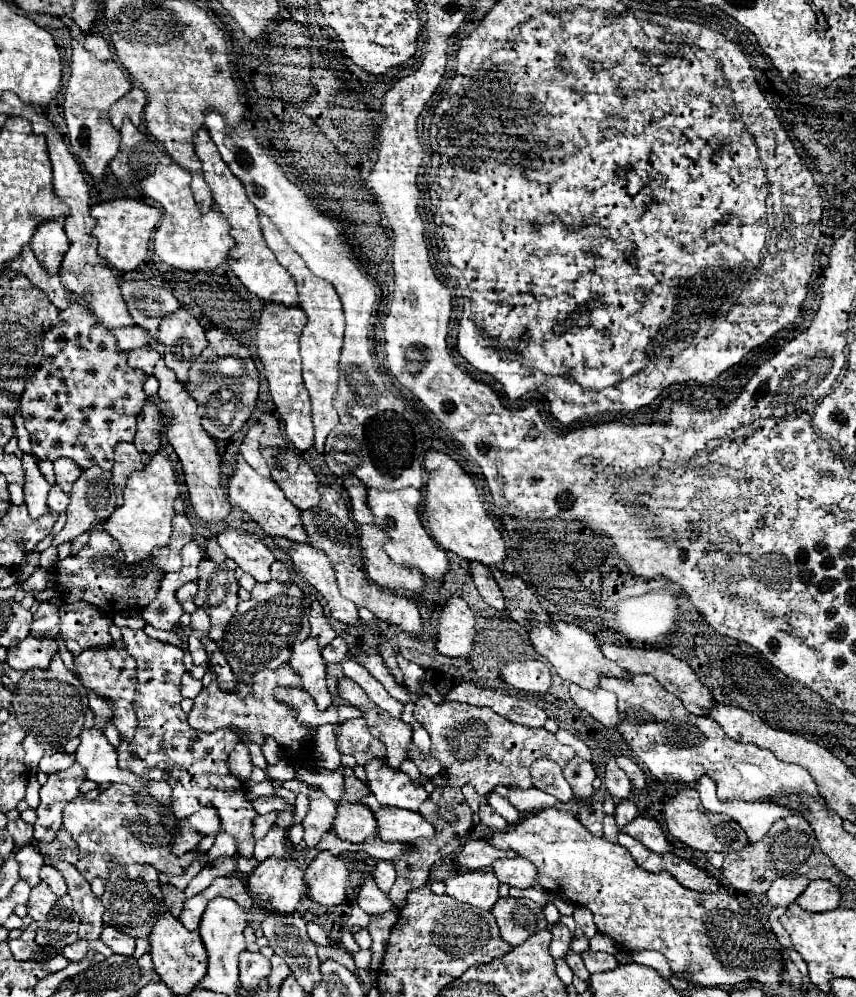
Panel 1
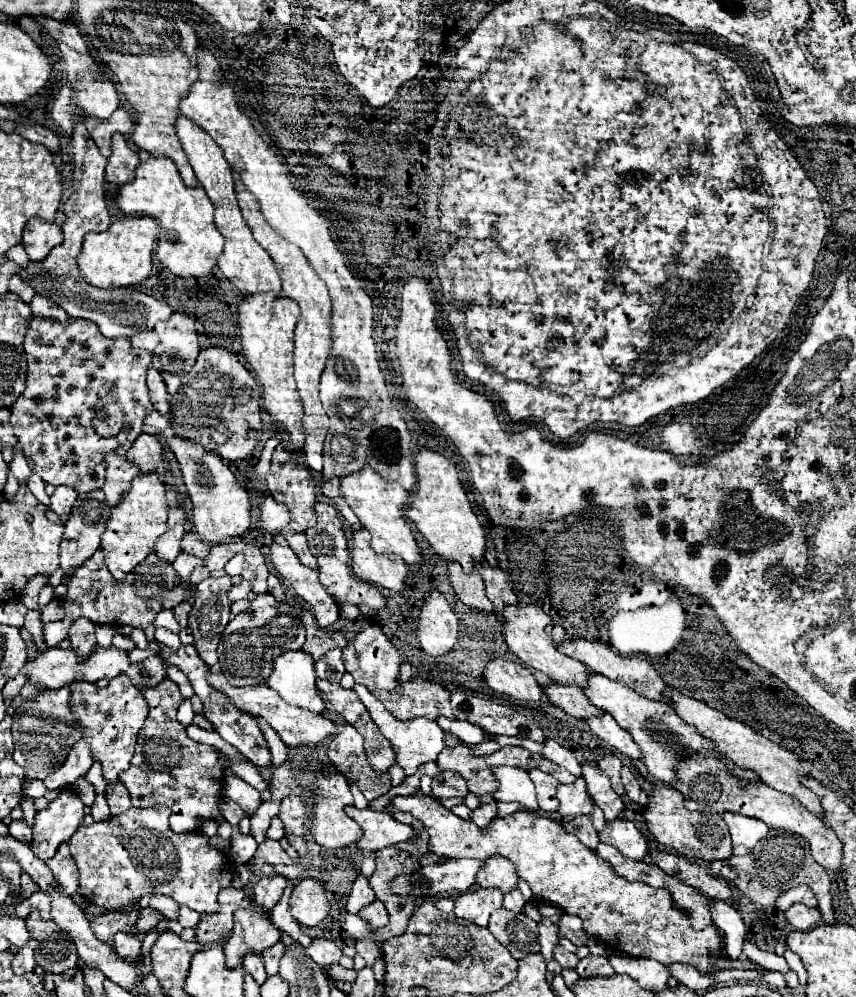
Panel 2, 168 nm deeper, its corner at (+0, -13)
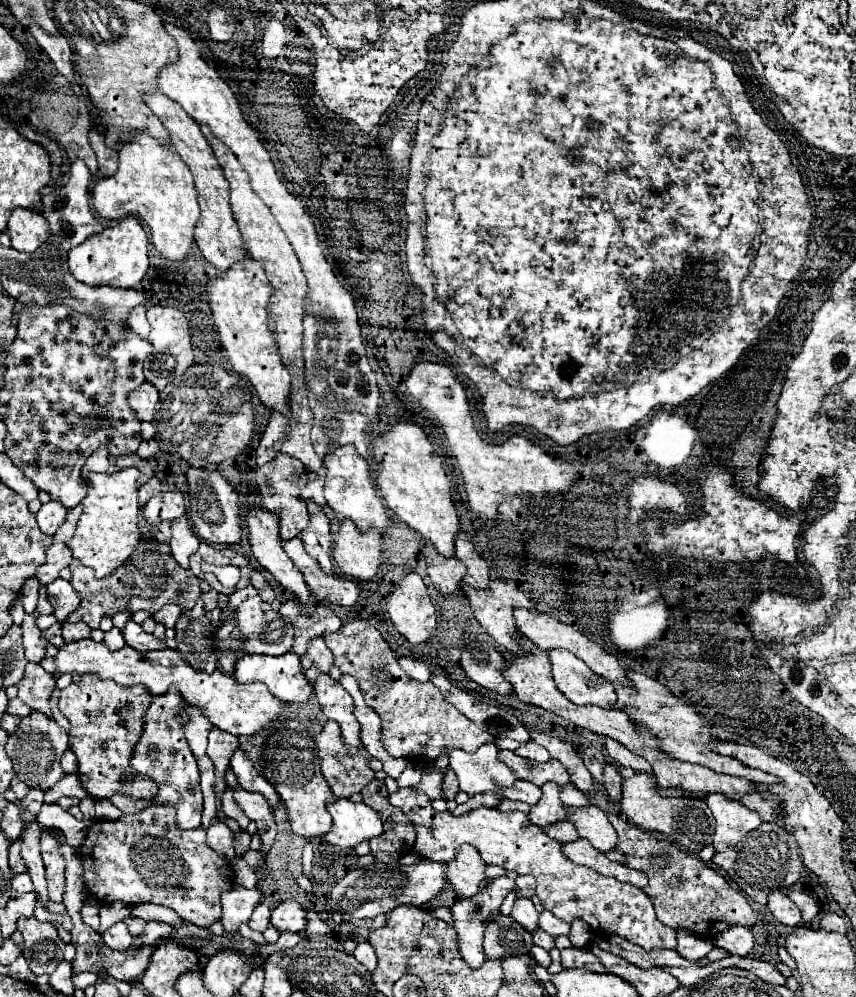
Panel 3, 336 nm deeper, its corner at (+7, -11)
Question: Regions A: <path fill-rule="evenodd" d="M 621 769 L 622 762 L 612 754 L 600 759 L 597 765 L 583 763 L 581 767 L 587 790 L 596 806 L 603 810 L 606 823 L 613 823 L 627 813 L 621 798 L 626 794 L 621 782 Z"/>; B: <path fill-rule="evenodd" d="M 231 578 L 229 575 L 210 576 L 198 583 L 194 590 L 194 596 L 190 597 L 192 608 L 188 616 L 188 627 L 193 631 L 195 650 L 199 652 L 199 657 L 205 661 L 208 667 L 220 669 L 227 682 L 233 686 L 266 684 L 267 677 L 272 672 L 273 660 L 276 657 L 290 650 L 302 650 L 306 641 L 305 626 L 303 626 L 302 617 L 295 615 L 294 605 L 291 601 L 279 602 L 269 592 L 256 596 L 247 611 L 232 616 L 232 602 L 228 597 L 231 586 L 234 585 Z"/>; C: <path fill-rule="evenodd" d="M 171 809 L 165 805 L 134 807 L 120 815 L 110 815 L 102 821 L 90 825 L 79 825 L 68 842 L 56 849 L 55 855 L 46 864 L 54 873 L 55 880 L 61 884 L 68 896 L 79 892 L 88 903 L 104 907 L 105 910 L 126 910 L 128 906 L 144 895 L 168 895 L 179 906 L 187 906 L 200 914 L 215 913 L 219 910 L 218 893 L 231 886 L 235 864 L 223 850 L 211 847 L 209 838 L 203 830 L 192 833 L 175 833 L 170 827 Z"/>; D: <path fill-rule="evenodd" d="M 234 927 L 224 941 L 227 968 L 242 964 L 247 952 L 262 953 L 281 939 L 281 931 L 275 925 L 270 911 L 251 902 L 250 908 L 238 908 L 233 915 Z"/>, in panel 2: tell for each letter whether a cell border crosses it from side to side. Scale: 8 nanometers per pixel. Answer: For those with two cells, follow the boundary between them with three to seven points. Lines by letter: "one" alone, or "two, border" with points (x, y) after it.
A: two, border (597, 764), (598, 768), (610, 780), (612, 788), (620, 796)
B: two, border (232, 616), (222, 631), (218, 642), (217, 666)
C: two, border (68, 842), (72, 859), (78, 872), (78, 891)
D: one

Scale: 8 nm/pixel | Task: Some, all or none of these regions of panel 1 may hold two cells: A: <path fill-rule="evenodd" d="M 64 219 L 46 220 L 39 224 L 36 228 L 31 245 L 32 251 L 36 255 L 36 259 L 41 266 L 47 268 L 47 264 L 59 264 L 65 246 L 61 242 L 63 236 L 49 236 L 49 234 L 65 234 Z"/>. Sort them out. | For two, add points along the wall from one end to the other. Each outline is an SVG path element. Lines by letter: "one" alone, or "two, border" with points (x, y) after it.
A: one

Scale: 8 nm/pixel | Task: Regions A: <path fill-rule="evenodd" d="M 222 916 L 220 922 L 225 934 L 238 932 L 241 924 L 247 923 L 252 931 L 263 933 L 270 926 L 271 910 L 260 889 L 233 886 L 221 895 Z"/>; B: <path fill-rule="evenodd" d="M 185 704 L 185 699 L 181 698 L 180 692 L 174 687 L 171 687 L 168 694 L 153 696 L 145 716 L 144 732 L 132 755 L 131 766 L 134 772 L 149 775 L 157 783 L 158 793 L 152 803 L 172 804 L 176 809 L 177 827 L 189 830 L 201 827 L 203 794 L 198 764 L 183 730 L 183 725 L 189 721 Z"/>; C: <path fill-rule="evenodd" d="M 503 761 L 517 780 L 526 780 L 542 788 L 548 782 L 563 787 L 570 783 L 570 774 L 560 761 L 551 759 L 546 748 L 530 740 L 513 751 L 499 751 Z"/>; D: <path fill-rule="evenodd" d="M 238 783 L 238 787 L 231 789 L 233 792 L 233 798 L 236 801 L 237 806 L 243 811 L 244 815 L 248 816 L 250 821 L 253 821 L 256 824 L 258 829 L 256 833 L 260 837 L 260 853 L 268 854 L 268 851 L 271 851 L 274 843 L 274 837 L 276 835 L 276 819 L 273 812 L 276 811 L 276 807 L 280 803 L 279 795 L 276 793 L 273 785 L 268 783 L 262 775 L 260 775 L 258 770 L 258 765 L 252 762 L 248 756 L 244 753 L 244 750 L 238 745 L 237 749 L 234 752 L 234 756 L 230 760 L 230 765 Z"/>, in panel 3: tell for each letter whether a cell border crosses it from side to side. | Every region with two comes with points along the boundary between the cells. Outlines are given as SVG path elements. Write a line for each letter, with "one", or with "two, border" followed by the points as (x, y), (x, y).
A: two, border (264, 900), (251, 912), (247, 924)
B: one
C: two, border (513, 753), (538, 762), (544, 762), (550, 758)
D: two, border (240, 786), (246, 790), (260, 793), (267, 802), (268, 807), (273, 811)

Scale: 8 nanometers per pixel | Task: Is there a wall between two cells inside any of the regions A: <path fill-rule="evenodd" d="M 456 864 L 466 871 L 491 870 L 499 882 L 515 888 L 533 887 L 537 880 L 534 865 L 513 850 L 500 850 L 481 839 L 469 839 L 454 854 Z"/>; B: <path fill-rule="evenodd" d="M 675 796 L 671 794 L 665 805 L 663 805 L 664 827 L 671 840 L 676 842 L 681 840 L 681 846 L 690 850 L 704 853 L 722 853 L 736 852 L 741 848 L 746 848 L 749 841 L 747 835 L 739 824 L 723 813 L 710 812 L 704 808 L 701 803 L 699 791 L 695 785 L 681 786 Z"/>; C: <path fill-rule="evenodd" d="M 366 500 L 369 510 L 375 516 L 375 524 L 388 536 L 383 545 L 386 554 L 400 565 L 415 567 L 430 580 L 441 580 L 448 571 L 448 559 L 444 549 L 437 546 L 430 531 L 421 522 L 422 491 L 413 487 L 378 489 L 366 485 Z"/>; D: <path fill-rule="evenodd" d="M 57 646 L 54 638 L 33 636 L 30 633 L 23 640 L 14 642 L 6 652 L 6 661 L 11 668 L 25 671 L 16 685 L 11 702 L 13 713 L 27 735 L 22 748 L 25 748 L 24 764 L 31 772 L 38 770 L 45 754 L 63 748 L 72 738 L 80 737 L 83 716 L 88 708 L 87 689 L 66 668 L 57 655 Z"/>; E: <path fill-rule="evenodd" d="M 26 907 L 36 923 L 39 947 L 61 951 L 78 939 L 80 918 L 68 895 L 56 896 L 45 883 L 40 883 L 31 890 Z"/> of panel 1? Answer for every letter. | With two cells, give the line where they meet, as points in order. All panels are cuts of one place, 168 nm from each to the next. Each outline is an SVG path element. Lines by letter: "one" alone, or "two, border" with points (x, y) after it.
A: two, border (517, 855), (514, 857), (498, 858), (489, 867), (490, 869)
B: one
C: one
D: two, border (56, 654), (47, 668), (31, 668), (25, 671)
E: one

